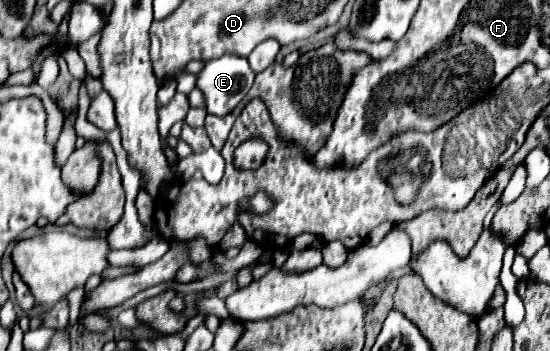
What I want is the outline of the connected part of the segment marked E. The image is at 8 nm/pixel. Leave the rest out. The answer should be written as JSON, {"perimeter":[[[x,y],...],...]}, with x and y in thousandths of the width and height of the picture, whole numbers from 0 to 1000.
{"perimeter":[[[407,157],[378,174],[356,231],[356,248],[375,276],[375,316],[415,328],[455,259],[462,214],[451,168],[436,168],[433,157]]]}

